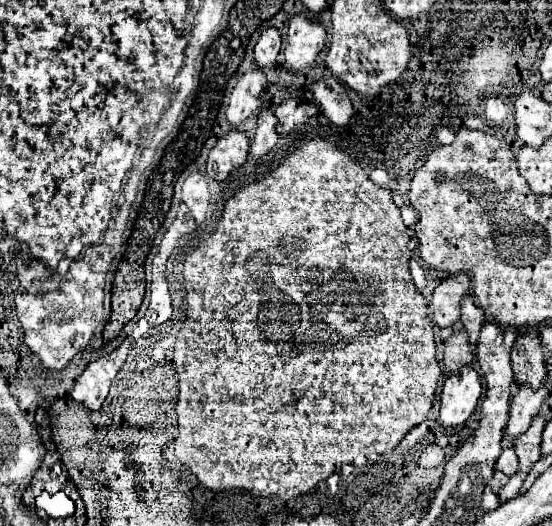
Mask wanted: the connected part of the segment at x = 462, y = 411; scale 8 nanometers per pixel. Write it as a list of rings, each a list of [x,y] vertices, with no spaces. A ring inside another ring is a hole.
[[[466,367],[444,381],[442,405],[440,405],[440,423],[444,427],[458,427],[470,419],[474,413],[482,385],[478,373],[472,367]]]

